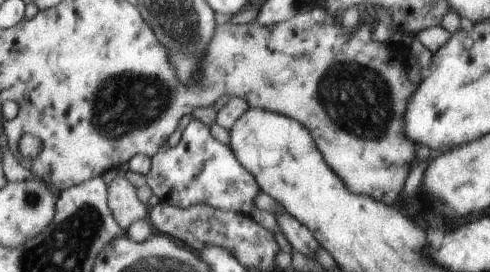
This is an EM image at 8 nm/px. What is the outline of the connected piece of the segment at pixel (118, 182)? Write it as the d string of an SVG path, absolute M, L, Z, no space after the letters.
M115 177L108 188L110 209L124 230L136 221L148 218L149 207L138 200L137 188L126 177Z

